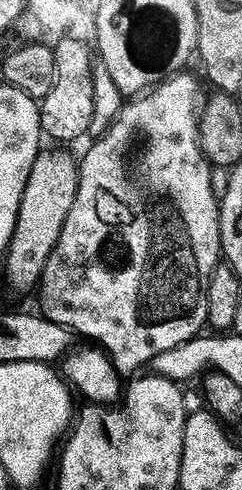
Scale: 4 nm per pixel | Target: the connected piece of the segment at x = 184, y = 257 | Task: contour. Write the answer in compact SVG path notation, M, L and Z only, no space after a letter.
M177 71L169 73L167 77L156 82L155 85L144 90L143 93L133 96L131 99L125 100L120 110L117 112L115 118L106 127L100 137L95 138L91 142L93 144L84 153L84 158L81 156L78 161L78 168L80 170L80 178L78 179L78 189L74 195L74 203L70 206L70 215L66 215L66 223L62 223L62 231L58 235L58 241L54 243L54 249L50 251L50 255L46 259L44 266L40 271L40 279L38 282L38 294L40 293L40 309L38 308L39 316L45 317L48 321L53 321L59 325L64 325L67 329L79 331L84 329L84 333L97 346L103 347L105 350L116 349L114 354L114 364L116 371L120 375L132 375L137 372L139 365L150 363L153 358L162 355L162 351L170 351L170 347L178 347L178 343L186 343L192 337L197 336L201 332L200 328L205 328L208 316L206 315L206 283L212 274L212 268L221 260L222 254L220 252L220 206L218 204L218 193L212 189L211 171L213 166L209 165L208 160L204 157L204 153L200 149L200 126L198 124L198 110L202 104L202 93L200 97L200 81L201 78L189 71Z

